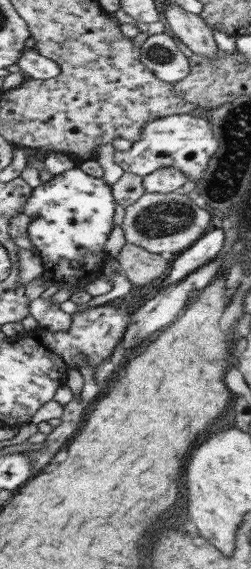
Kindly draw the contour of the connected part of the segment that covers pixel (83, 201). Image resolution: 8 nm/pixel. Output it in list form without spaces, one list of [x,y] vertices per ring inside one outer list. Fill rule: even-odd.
[[[77,166],[42,182],[31,190],[21,212],[30,216],[26,231],[29,242],[41,259],[42,282],[57,288],[82,286],[82,283],[97,278],[97,266],[105,262],[107,254],[103,243],[111,232],[114,199],[109,186],[100,178],[82,172]]]

